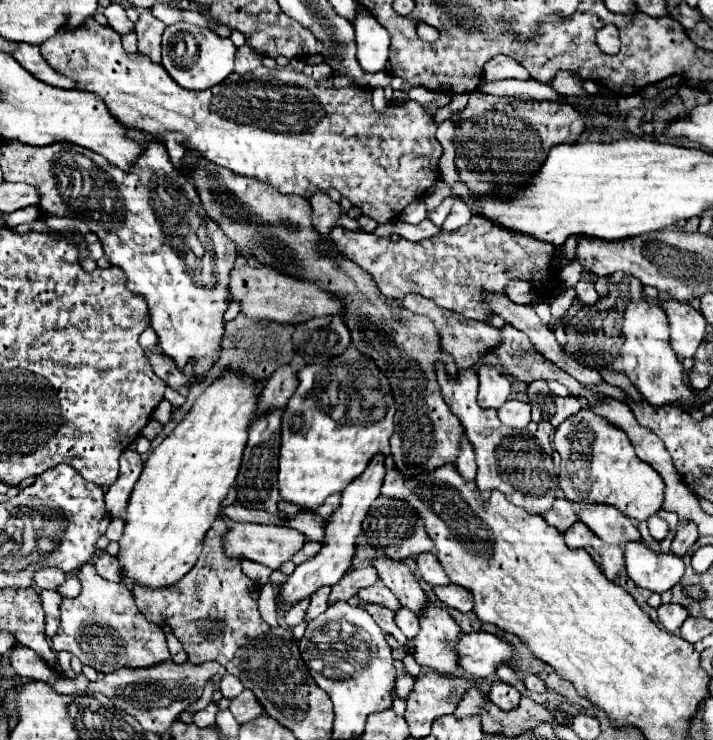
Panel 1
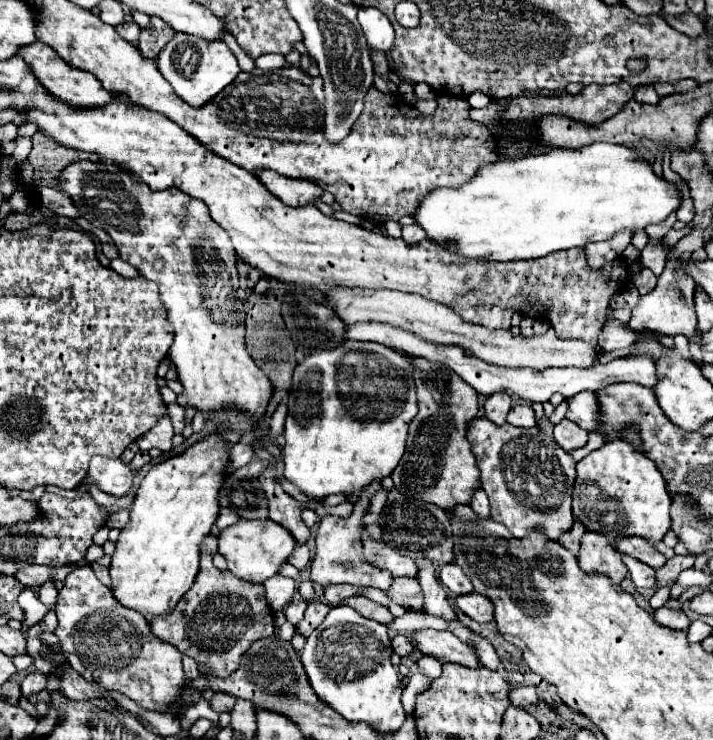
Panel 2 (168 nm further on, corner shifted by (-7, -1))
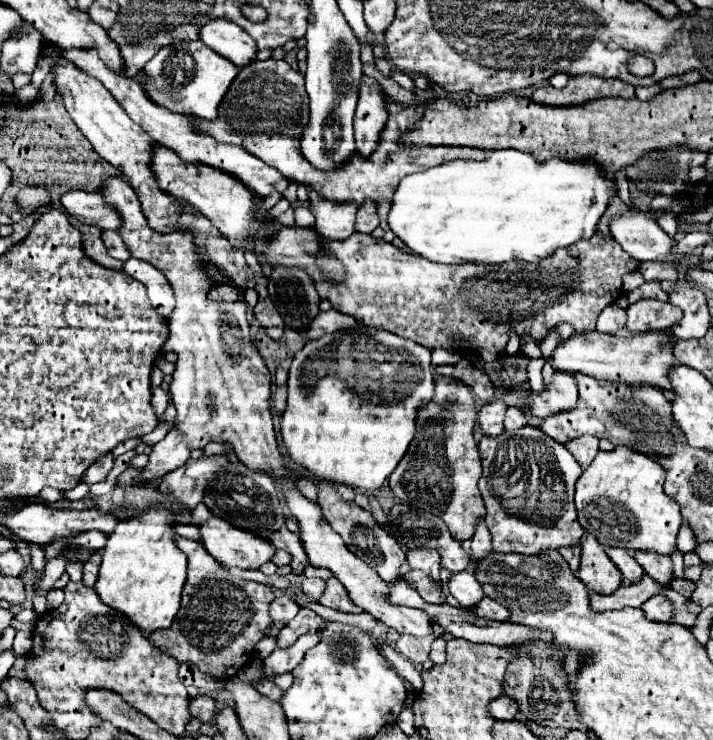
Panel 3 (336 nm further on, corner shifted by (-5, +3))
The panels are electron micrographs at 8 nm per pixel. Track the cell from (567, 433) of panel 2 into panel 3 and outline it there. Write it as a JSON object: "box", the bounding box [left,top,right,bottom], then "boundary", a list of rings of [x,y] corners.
{"box":[566,436,598,468],"boundary":[[[578,436],[578,438],[572,438],[572,442],[566,442],[566,448],[582,468],[588,468],[598,452],[598,438]]]}

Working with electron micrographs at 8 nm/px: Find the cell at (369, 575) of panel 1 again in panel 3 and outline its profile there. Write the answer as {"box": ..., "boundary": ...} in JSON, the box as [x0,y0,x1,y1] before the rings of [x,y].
{"box":[302,578,326,600],"boundary":[[[306,578],[306,580],[302,582],[302,590],[304,590],[304,594],[306,594],[310,600],[318,600],[318,598],[322,596],[324,586],[326,586],[326,580],[322,580],[322,578]]]}

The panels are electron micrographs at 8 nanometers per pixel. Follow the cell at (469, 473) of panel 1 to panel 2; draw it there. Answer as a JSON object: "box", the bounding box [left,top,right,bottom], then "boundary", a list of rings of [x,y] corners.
{"box":[472,490,490,518],"boundary":[[[478,490],[476,492],[476,496],[472,498],[472,510],[474,510],[474,514],[478,516],[478,518],[490,518],[490,504],[488,504],[488,496],[484,494],[484,490]]]}

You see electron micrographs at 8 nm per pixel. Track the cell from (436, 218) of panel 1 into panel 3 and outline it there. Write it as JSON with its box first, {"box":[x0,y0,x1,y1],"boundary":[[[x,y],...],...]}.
{"box":[388,150,618,264],"boundary":[[[492,150],[490,158],[482,162],[454,160],[434,166],[426,172],[406,176],[392,198],[388,214],[390,230],[416,254],[444,264],[502,264],[510,260],[540,262],[554,252],[554,248],[570,246],[588,240],[598,230],[598,220],[608,208],[610,198],[618,196],[618,182],[606,174],[598,162],[550,158],[546,162],[534,160],[532,154],[518,150]]]}

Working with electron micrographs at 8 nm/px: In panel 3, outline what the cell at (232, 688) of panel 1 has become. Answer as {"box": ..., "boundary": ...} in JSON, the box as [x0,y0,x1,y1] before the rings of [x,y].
{"box":[190,696,218,722],"boundary":[[[198,696],[190,702],[190,714],[202,722],[214,720],[214,714],[218,714],[218,704],[210,696]]]}

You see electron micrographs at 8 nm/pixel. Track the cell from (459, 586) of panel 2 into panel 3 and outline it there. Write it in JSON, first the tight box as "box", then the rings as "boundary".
{"box":[448,570,484,608],"boundary":[[[468,570],[452,574],[448,580],[448,590],[466,608],[474,608],[484,598],[480,584],[476,582],[476,578]]]}

